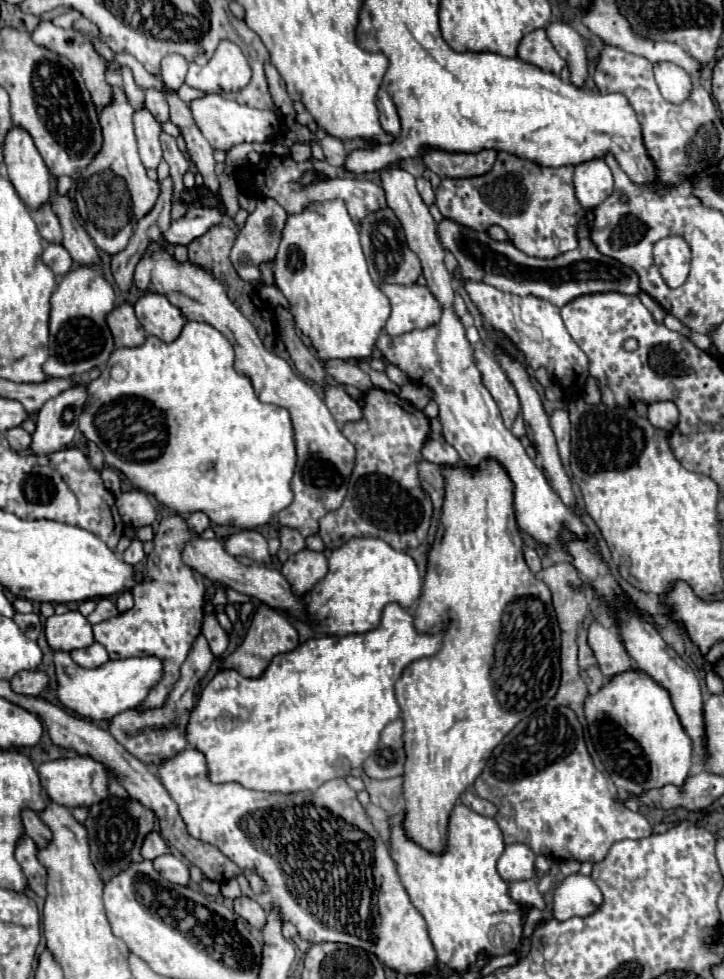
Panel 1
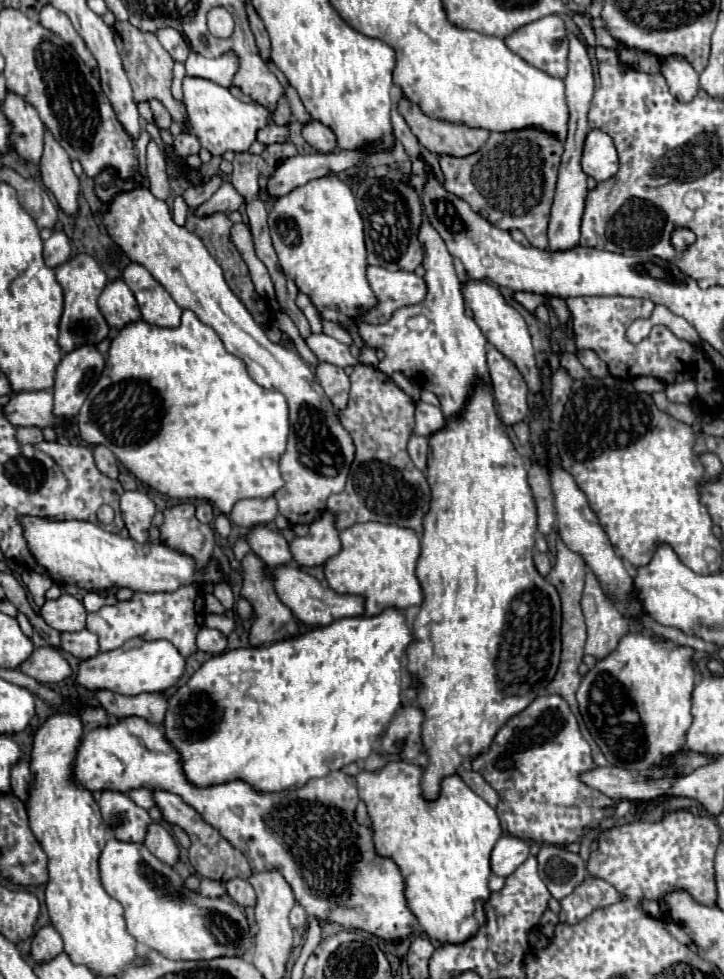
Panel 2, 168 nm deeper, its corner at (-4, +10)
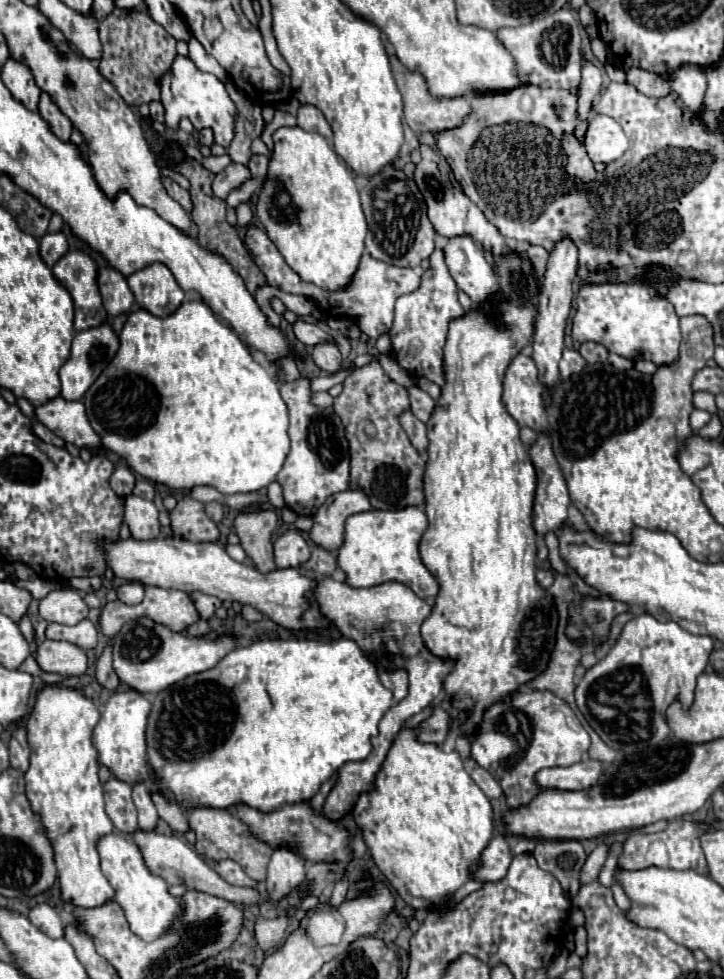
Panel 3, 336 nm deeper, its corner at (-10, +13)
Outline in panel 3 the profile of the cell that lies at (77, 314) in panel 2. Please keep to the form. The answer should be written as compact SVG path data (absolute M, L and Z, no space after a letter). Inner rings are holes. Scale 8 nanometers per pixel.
M72 250L64 254L52 266L52 274L74 300L76 332L100 326L108 320L96 286L96 264L88 254L84 254L82 250Z

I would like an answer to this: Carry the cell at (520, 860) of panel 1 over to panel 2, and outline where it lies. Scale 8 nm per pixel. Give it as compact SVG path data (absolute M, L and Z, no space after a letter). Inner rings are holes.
M502 835L492 849L492 873L500 877L512 875L530 857L530 847L526 841Z

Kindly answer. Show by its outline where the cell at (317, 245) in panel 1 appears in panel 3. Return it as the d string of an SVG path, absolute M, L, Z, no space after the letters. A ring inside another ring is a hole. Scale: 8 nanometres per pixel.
M282 126L272 134L272 140L274 148L270 152L268 174L256 202L258 220L266 228L266 234L274 242L278 252L284 256L286 264L304 282L312 282L326 290L338 290L342 286L348 286L364 252L364 238L368 230L352 172L340 162L328 140L316 132L306 132L298 126Z

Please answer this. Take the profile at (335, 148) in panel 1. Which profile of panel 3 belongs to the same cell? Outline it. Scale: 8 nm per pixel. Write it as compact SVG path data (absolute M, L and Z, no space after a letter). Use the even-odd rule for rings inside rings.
M302 104L302 106L298 108L296 120L298 120L298 126L300 126L300 128L310 130L310 132L318 132L318 134L322 134L322 136L326 136L326 138L332 138L330 124L326 122L324 114L322 114L316 106Z

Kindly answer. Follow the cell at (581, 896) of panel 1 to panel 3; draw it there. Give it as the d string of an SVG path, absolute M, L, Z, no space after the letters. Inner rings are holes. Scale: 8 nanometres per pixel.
M583 926L574 929L575 953L583 958L587 953L587 932Z

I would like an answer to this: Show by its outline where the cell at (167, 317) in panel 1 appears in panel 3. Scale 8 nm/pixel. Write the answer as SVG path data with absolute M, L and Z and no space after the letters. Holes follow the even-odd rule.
M152 264L128 276L128 286L136 304L154 316L170 316L184 300L182 288L164 264Z

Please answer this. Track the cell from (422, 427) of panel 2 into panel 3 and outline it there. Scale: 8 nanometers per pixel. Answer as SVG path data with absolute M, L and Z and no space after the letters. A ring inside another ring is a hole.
M410 386L410 388L408 388L408 396L410 396L410 410L412 410L412 414L414 414L418 420L428 422L428 418L430 418L432 412L434 412L436 402L434 402L424 390L420 390L418 386Z

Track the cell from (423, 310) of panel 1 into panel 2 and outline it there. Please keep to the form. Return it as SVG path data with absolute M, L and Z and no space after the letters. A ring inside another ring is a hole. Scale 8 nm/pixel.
M368 267L368 281L378 297L376 309L362 315L366 323L388 323L392 313L406 305L416 305L426 297L426 281L416 273L388 271L382 267Z

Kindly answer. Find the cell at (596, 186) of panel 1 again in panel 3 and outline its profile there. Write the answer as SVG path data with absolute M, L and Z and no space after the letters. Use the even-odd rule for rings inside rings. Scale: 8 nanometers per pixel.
M596 114L586 128L584 146L592 162L612 162L620 158L628 148L628 138L624 136L620 124L604 114Z

